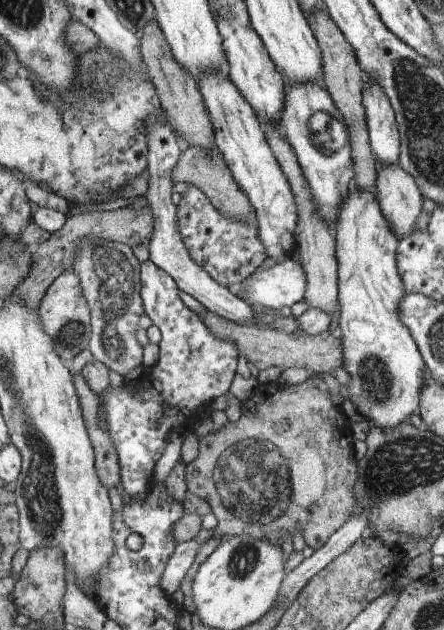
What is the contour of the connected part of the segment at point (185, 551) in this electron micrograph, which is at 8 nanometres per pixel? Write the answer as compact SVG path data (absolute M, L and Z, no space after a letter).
M194 540L178 543L161 581L161 586L167 591L168 595L172 595L180 589L184 577L188 575L190 568L195 564L201 545Z

